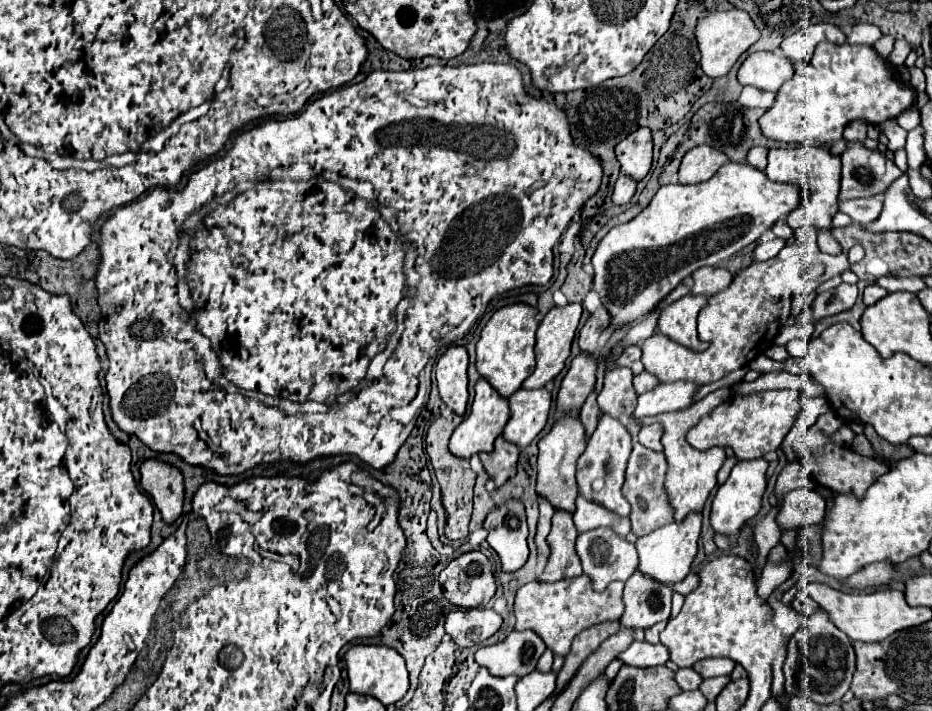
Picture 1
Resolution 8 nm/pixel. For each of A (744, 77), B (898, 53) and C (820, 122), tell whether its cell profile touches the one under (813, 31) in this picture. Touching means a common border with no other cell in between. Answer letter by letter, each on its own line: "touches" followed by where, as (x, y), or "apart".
A: touches (789, 58)
B: apart
C: touches (817, 46)

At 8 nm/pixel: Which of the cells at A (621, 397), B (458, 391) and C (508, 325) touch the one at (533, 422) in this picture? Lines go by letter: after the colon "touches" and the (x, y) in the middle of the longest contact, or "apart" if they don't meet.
A: apart
B: apart
C: touches (513, 392)

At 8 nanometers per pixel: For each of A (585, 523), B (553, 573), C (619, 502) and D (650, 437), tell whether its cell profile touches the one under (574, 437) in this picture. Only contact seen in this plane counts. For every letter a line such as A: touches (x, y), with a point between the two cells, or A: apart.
A: touches (574, 503)
B: touches (564, 509)
C: touches (576, 467)
D: apart

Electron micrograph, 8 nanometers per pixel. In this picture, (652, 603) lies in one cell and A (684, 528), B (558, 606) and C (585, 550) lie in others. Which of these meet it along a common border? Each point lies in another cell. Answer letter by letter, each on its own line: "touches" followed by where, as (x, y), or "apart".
A: touches (653, 577)
B: touches (622, 602)
C: touches (630, 575)

